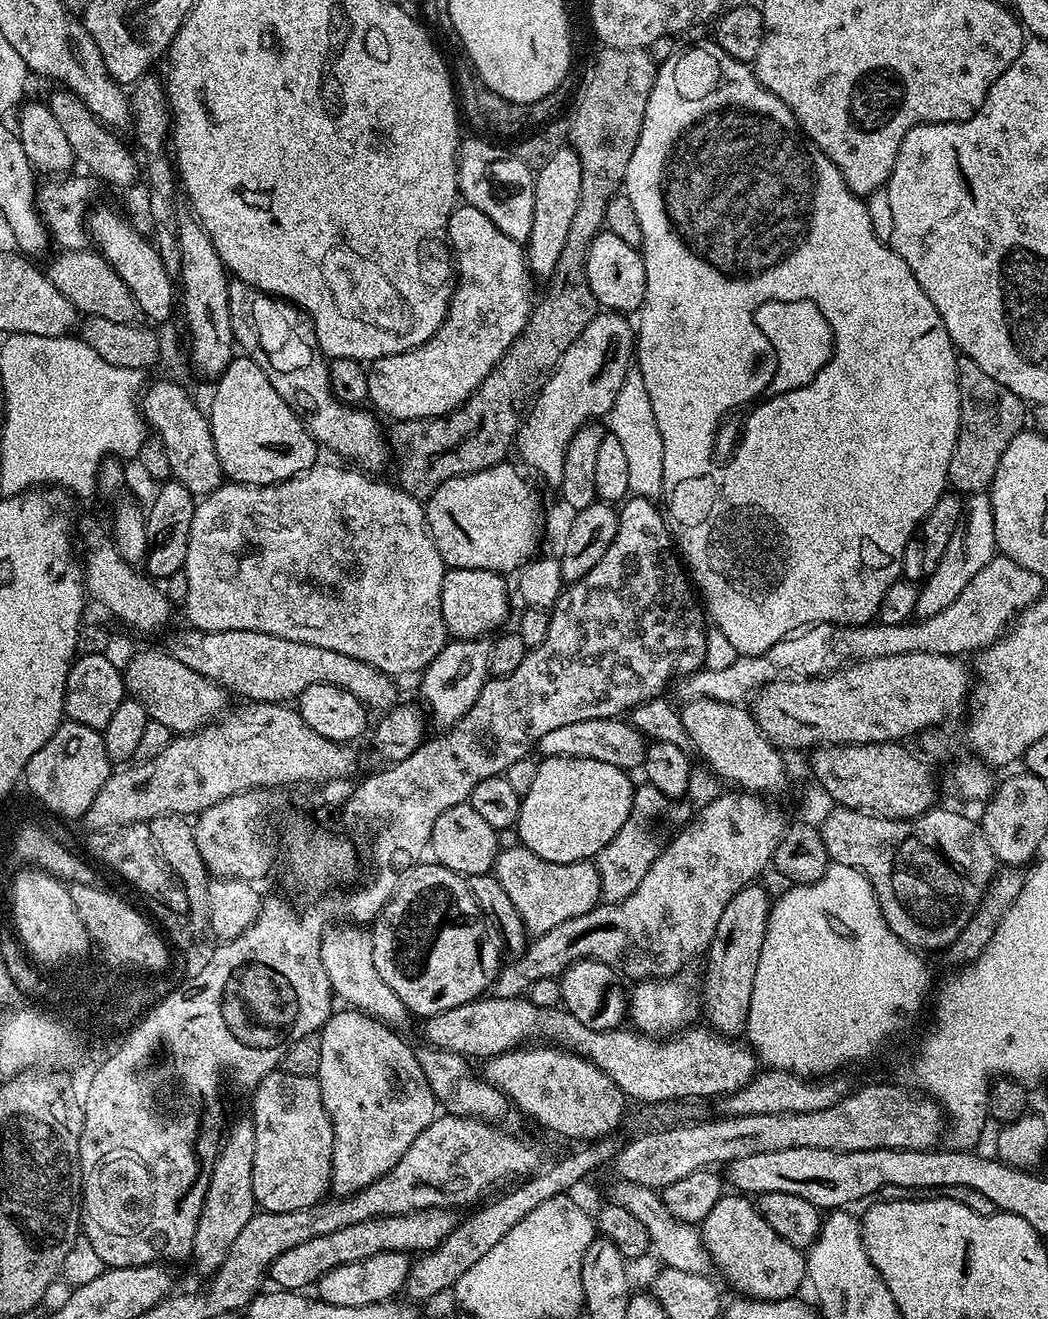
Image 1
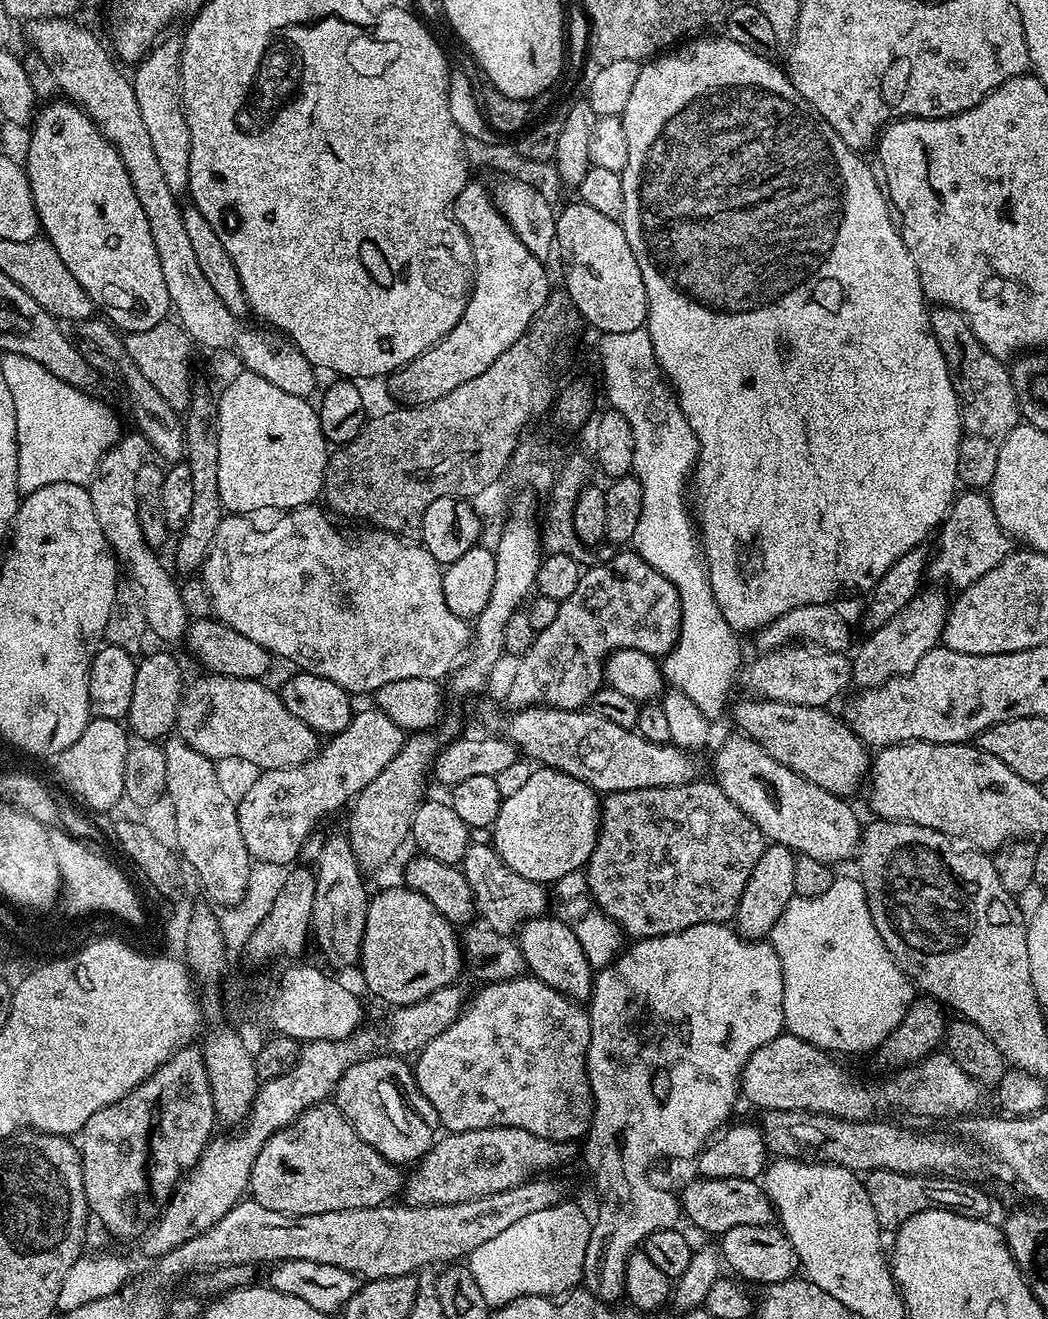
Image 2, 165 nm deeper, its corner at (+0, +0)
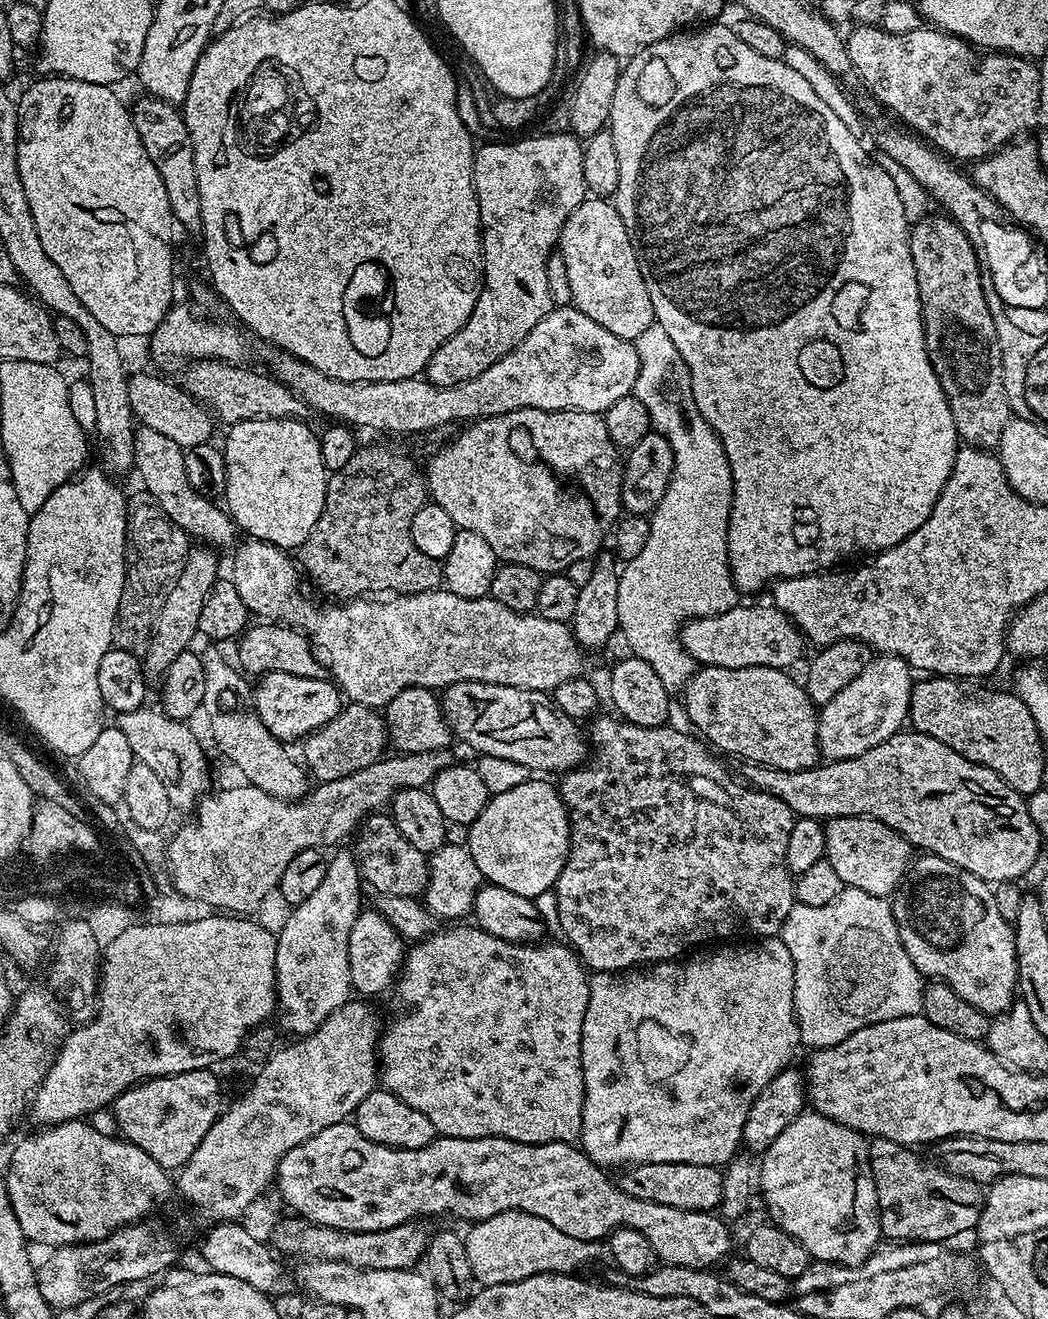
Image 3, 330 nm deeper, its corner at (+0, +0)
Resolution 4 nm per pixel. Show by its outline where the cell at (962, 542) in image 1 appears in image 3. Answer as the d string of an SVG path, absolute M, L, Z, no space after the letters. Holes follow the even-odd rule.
M873 655L866 670L819 709L816 725L821 757L828 762L854 758L901 731L908 720L913 683L913 669L902 658Z

